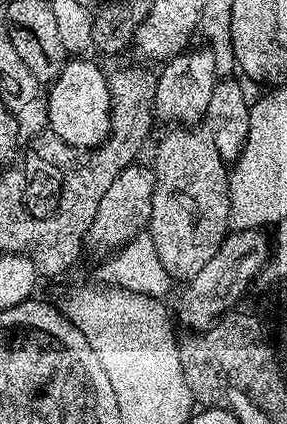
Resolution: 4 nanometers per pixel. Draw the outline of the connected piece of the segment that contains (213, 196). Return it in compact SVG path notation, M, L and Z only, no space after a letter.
M193 127L170 129L151 161L156 177L147 236L155 243L159 263L163 263L170 278L188 283L203 271L230 232L229 173L227 162L215 151L208 132L196 133Z

